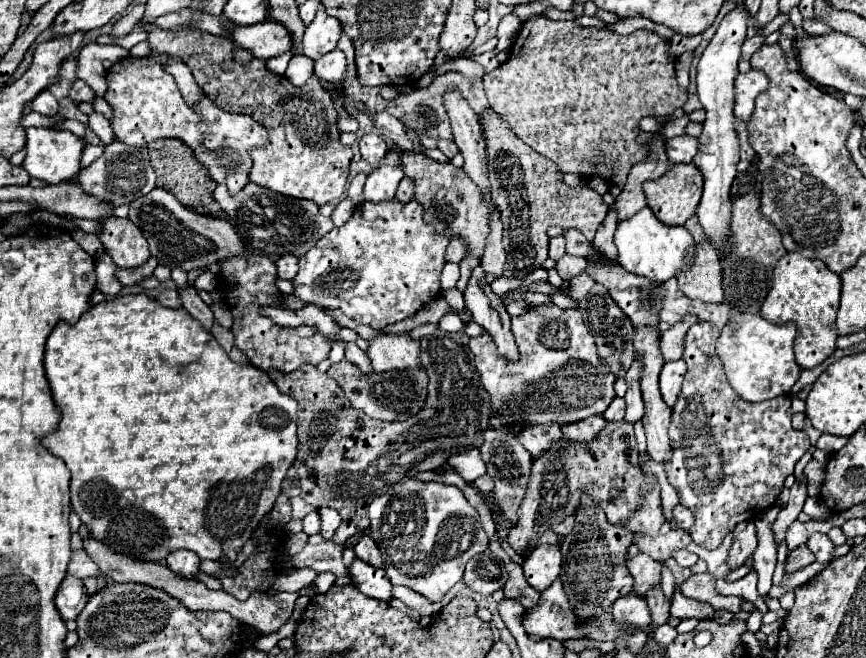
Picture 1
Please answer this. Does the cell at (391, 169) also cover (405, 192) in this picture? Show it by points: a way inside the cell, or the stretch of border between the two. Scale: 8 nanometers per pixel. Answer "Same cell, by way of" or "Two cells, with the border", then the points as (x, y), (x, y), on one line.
Two cells, with the border (395, 198), (398, 185), (400, 184), (400, 181), (403, 179), (403, 176), (405, 175)

